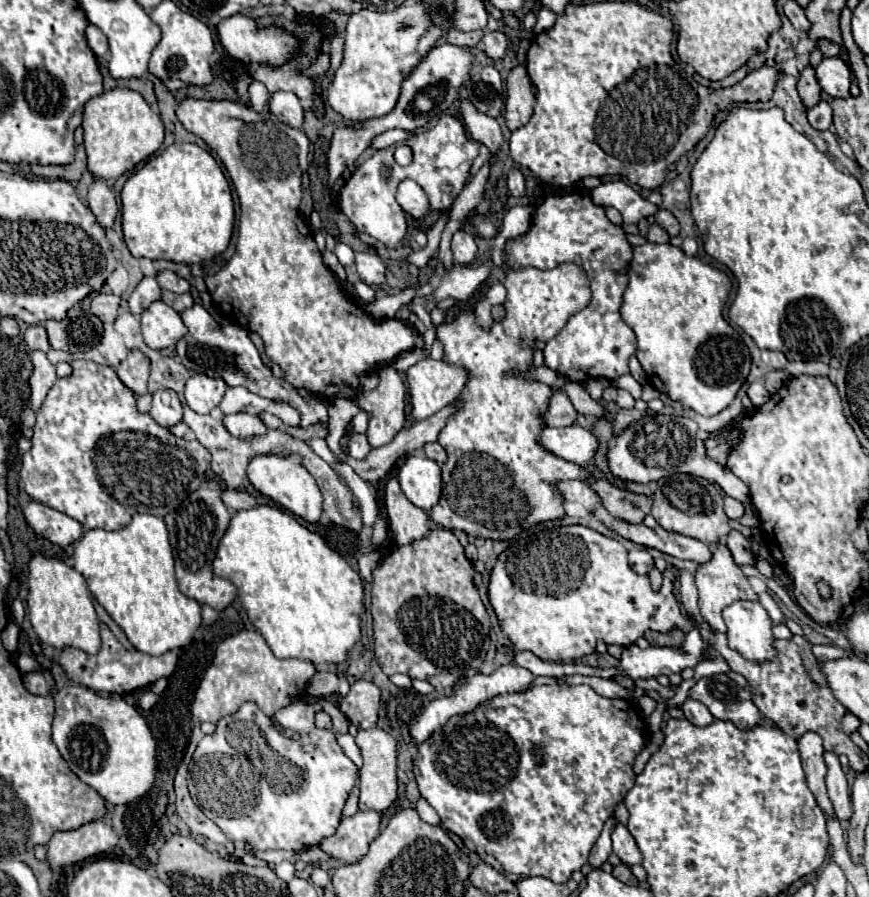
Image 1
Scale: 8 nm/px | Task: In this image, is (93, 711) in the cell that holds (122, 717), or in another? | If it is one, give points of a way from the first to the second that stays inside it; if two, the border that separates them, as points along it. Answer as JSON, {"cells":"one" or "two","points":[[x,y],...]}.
{"cells":"one","points":[[108,715]]}

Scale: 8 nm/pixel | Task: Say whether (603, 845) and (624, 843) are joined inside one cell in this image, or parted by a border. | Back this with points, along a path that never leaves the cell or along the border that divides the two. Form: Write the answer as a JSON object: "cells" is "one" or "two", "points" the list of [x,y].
{"cells":"two","points":[[612,853],[612,840],[610,835],[613,831],[613,828],[618,823]]}

